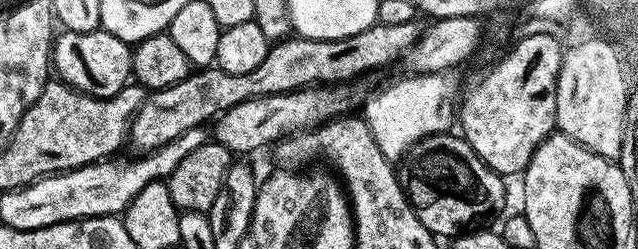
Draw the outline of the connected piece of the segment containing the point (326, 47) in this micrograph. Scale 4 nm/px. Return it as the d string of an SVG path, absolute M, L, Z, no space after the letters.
M413 20L406 24L382 24L377 22L375 26L366 28L366 32L354 32L354 36L346 36L345 38L339 38L338 40L310 40L309 38L302 38L299 36L289 36L281 41L271 43L266 52L266 60L262 60L262 64L258 64L258 68L254 68L251 72L226 72L219 68L196 68L193 69L188 75L181 80L178 84L170 84L166 88L161 90L151 91L145 97L144 102L138 108L136 115L132 117L132 127L128 130L128 138L130 139L130 146L132 142L133 151L136 152L151 152L162 148L162 144L170 144L170 140L178 140L178 136L182 136L186 132L190 132L190 128L195 126L204 126L205 124L211 123L217 116L225 114L230 108L234 108L234 104L242 104L246 100L251 98L261 98L262 96L270 96L271 94L285 94L291 90L302 90L305 86L315 86L317 84L339 84L341 82L351 82L353 80L363 79L363 74L368 74L371 70L380 70L383 66L388 66L391 62L399 63L403 59L404 55L407 54L408 49L420 38L422 33L422 26L419 26L419 21Z

